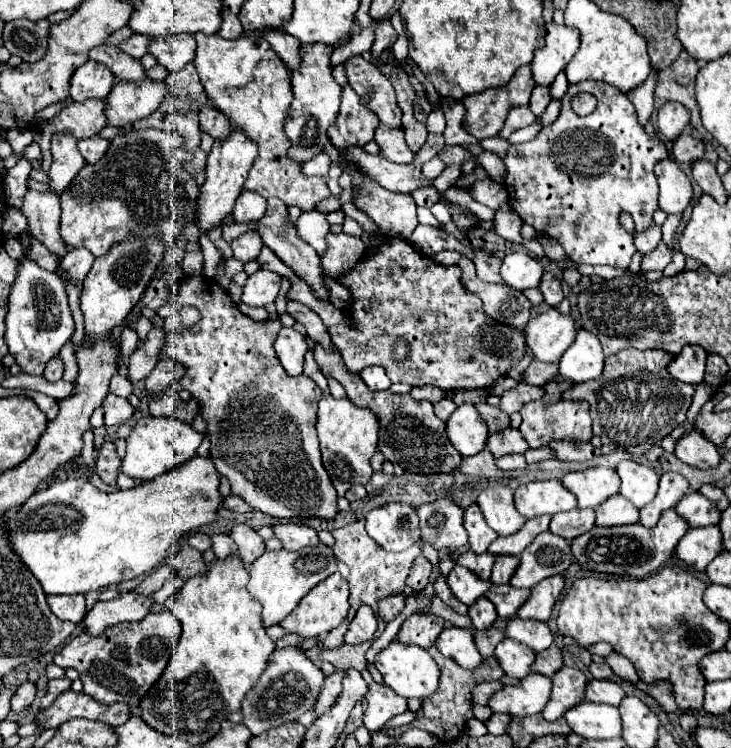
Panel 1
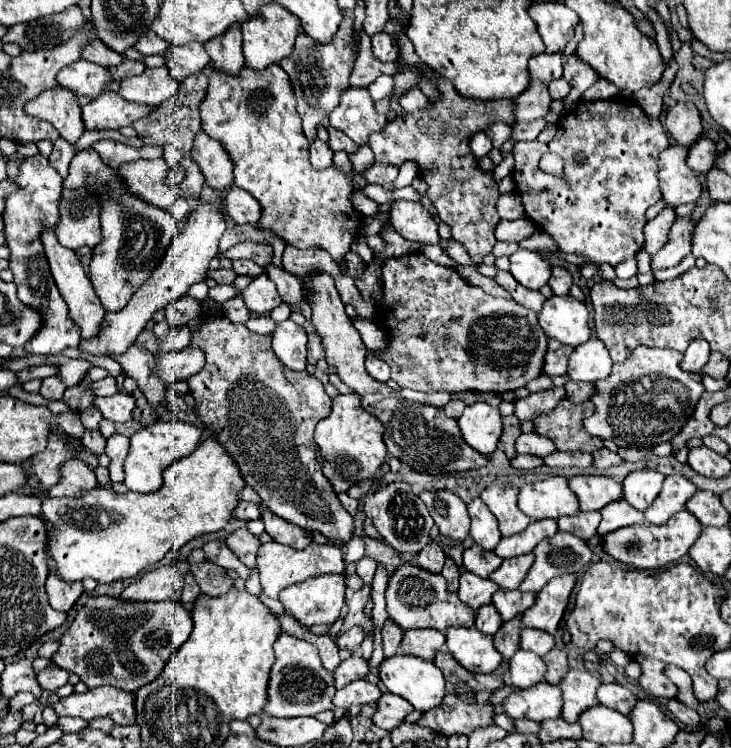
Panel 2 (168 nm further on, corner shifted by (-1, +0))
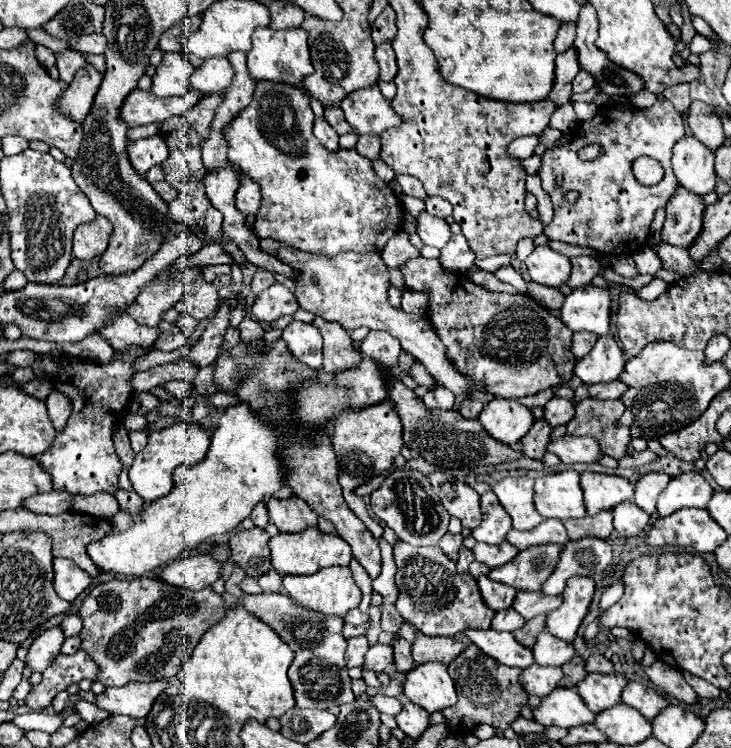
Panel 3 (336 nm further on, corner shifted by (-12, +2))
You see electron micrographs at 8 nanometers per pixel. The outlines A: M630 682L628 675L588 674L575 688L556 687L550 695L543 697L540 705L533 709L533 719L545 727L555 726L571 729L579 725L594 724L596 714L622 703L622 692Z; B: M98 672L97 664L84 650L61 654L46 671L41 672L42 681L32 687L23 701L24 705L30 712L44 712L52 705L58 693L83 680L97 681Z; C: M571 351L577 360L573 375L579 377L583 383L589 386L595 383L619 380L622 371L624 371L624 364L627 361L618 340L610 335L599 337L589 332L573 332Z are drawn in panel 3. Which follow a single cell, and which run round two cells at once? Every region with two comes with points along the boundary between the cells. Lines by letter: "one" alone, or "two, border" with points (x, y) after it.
A: two, border (574, 688), (587, 708), (595, 714)
B: one
C: two, border (600, 337), (589, 351), (577, 360)

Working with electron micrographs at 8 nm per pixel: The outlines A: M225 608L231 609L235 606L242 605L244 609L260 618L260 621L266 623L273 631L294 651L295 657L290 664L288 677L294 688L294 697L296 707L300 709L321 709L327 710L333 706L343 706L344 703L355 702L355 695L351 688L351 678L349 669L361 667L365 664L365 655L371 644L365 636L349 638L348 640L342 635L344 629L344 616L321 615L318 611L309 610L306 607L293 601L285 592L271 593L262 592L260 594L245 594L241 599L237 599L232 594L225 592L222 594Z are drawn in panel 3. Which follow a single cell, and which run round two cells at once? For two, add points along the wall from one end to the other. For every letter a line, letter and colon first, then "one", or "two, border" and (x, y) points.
A: two, border (347, 640), (344, 660), (349, 668)

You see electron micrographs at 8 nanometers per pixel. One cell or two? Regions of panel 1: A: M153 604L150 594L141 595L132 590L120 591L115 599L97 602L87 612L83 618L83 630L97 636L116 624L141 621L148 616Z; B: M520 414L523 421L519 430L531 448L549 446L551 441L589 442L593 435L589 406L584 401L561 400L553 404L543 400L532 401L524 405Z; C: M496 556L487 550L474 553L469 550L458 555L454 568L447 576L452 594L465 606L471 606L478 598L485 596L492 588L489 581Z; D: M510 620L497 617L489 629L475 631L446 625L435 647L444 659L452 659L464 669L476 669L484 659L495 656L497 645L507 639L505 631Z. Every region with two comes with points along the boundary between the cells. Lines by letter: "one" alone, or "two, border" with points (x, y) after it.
A: one
B: one
C: two, border (456, 564), (471, 570), (481, 579), (488, 580)
D: two, border (474, 631), (473, 639), (475, 646), (483, 659)

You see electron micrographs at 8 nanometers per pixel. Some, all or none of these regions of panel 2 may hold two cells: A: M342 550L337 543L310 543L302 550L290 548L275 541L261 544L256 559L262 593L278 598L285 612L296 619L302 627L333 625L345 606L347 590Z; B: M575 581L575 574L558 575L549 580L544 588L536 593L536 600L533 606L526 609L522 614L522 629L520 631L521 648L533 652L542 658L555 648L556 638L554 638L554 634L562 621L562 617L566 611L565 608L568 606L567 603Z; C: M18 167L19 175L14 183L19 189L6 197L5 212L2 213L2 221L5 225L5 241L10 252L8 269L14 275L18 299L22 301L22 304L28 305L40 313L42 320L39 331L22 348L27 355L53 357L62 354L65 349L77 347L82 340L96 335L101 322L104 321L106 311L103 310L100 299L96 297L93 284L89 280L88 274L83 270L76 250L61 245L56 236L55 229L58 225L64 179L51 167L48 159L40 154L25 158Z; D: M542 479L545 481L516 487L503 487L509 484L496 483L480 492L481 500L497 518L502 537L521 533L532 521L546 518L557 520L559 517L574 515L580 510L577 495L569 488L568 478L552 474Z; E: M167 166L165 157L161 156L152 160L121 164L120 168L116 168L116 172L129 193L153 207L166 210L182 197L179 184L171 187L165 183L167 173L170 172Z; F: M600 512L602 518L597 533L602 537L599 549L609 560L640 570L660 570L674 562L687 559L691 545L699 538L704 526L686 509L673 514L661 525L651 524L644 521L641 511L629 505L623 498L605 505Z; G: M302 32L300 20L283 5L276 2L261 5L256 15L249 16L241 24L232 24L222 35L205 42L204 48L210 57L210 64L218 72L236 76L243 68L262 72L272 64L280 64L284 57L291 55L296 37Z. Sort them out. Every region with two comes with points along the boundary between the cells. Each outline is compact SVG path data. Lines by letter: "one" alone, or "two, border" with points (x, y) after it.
A: two, border (343, 574), (328, 573), (309, 577), (304, 581), (290, 584), (278, 597)
B: two, border (522, 626), (539, 628), (553, 635)
C: two, border (54, 229), (47, 227), (39, 234), (42, 251), (65, 303), (68, 317), (82, 339)
D: two, border (519, 486), (517, 505), (532, 520)
E: one
F: two, border (643, 519), (641, 522), (616, 528), (602, 536)
G: two, border (240, 24), (241, 55), (244, 58), (245, 65)

